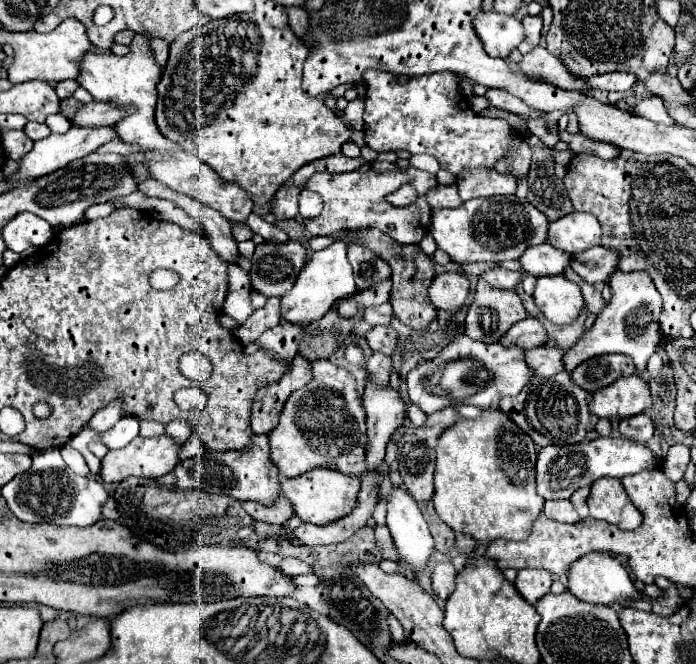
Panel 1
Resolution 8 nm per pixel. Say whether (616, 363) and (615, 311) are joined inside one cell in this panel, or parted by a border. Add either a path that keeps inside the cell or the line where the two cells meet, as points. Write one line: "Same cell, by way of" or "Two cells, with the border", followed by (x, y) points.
Two cells, with the border (569, 373), (573, 372), (578, 364), (592, 359), (594, 356), (603, 356), (604, 354), (625, 354), (629, 356), (633, 360), (637, 372)

